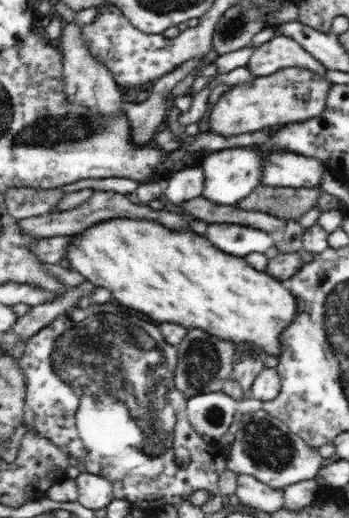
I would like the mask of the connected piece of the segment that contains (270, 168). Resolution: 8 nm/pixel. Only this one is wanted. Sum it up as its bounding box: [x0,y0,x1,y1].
[252,142,324,188]

